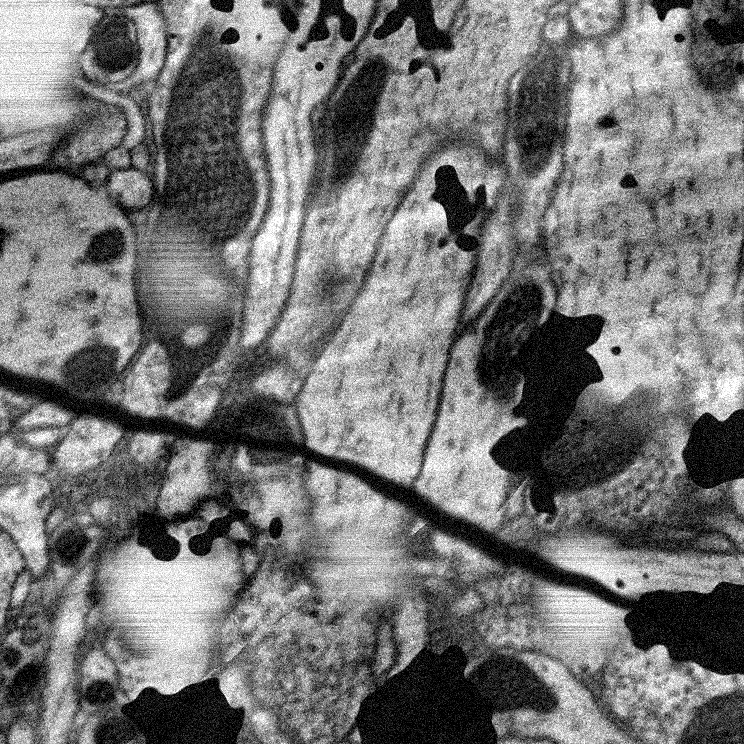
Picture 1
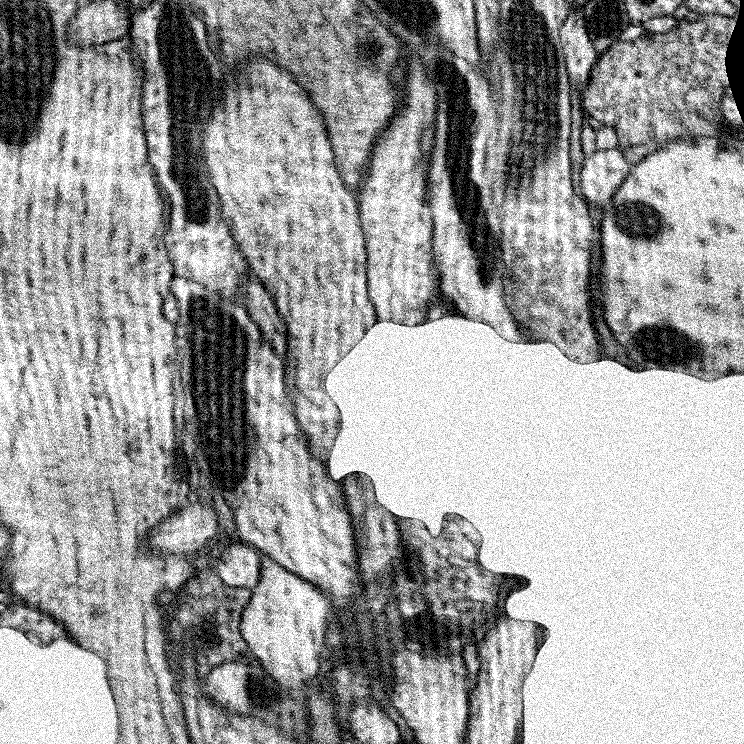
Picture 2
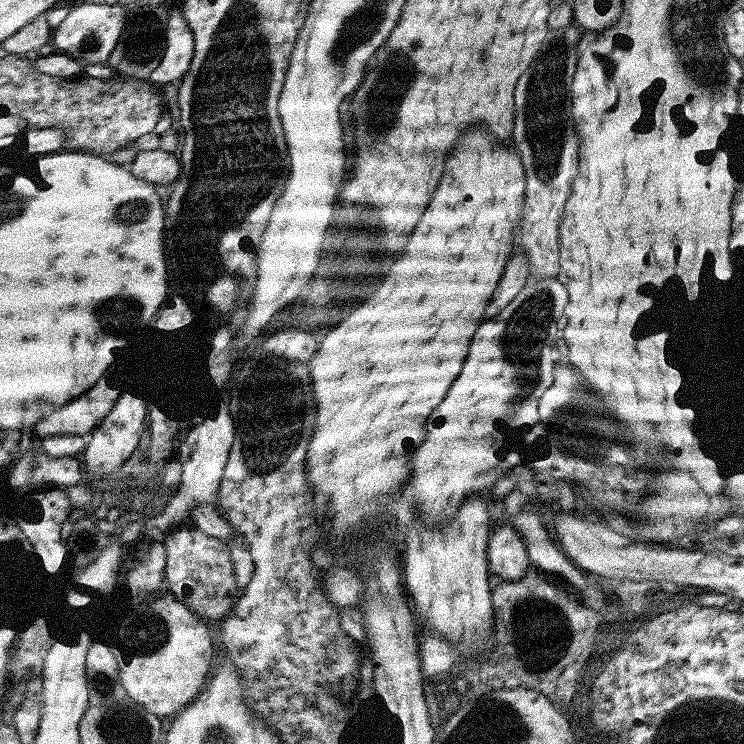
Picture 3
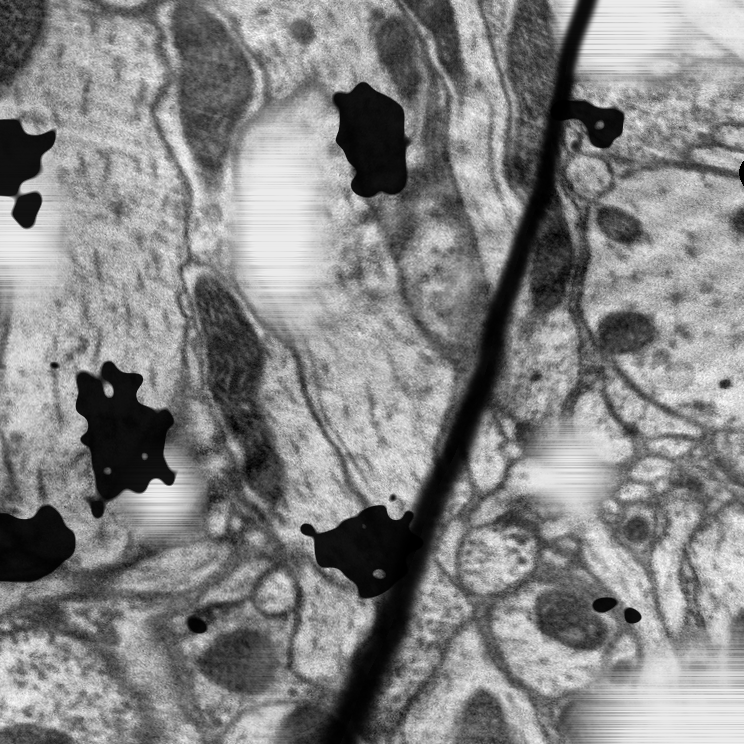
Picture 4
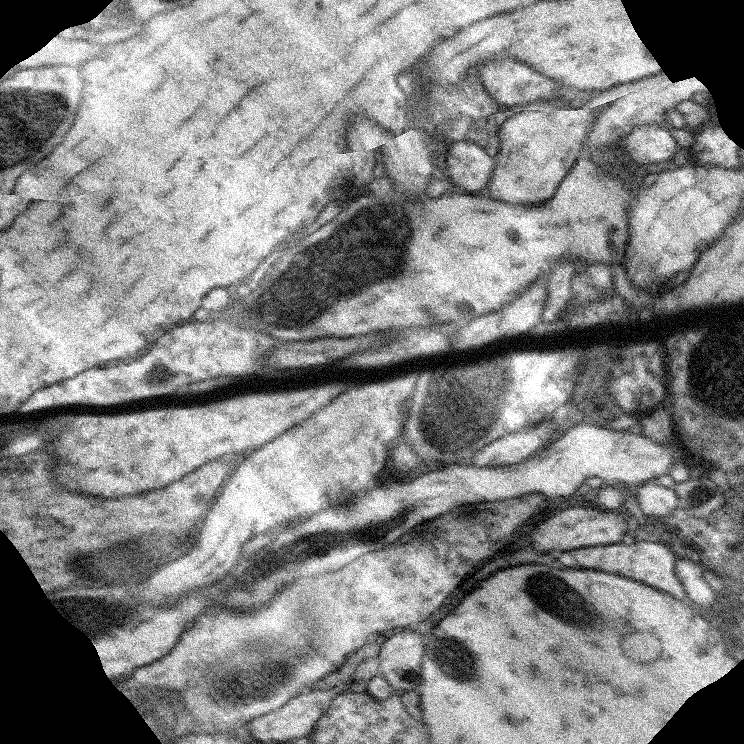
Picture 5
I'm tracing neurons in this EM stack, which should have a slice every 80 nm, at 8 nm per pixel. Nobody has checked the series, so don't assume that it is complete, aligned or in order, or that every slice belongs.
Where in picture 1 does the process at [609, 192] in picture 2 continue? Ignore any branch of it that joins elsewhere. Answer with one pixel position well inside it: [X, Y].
[131, 188]

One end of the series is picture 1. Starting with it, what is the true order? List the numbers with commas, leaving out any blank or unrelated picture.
1, 3, 4, 2, 5

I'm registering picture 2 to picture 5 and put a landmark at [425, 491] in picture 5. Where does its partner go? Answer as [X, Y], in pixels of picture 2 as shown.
[483, 311]

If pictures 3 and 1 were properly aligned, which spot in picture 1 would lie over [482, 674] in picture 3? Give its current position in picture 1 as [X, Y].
[495, 624]

